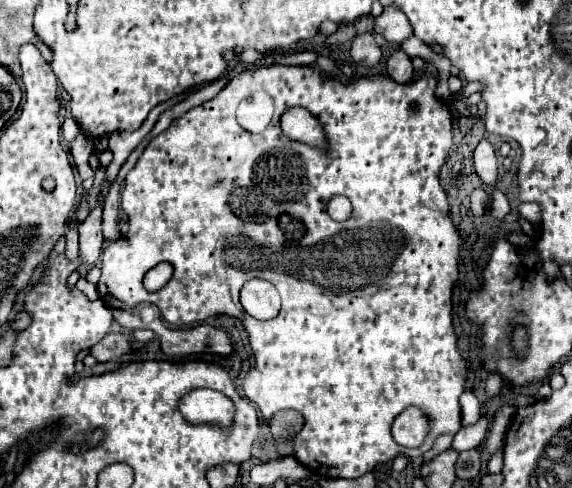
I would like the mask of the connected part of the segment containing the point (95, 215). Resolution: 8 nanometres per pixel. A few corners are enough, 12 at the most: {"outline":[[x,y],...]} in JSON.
{"outline":[[102,200],[78,226],[80,258],[94,264],[100,256]]}

